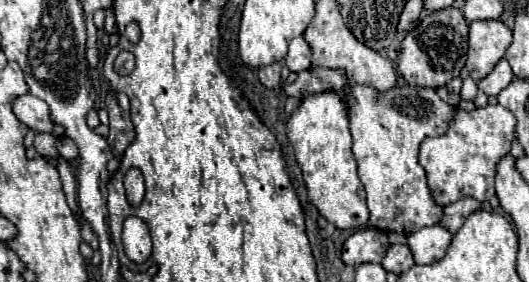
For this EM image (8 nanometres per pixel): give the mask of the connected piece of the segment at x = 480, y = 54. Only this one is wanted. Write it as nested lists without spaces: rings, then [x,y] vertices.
[[[502,21],[470,23],[466,69],[474,81],[484,79],[504,57],[512,43],[512,31]]]

